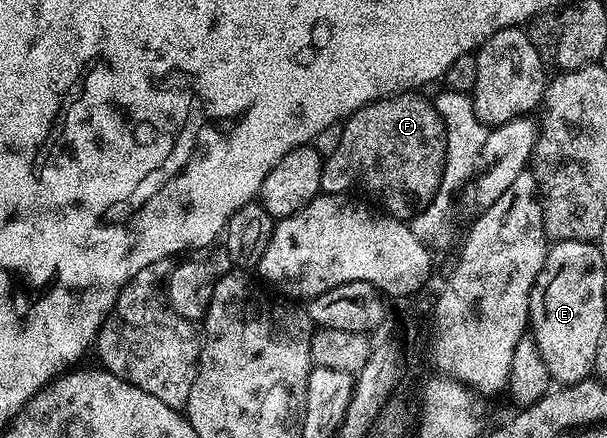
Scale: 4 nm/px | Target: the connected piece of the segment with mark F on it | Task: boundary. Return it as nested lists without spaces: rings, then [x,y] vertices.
[[[411,91],[399,93],[398,98],[388,96],[384,100],[375,100],[372,104],[365,104],[353,116],[343,121],[339,129],[340,141],[329,156],[327,153],[324,160],[321,193],[344,194],[352,190],[348,188],[361,188],[362,191],[369,192],[373,196],[371,197],[373,201],[381,200],[381,207],[389,215],[405,222],[412,219],[408,212],[413,216],[423,212],[420,204],[425,204],[428,208],[432,202],[428,196],[432,199],[436,196],[433,192],[428,192],[428,184],[432,184],[432,188],[439,189],[441,178],[444,176],[446,130],[435,103],[420,95],[424,94]]]

